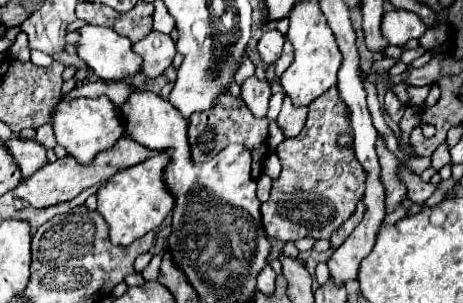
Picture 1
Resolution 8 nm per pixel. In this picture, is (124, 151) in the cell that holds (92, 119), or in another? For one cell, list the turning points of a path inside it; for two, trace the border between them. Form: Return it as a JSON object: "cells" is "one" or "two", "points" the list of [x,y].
{"cells":"two","points":[[79,162],[82,165],[89,165],[97,157],[97,154],[113,149],[113,146],[116,146],[116,143],[127,134]]}

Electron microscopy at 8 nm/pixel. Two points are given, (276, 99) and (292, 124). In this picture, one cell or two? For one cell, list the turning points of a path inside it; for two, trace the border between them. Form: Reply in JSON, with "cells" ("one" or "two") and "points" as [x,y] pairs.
{"cells":"two","points":[[277,119],[277,116],[281,111],[283,102],[286,100],[286,96]]}

